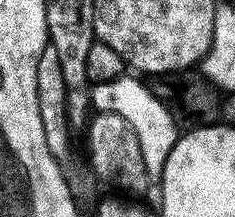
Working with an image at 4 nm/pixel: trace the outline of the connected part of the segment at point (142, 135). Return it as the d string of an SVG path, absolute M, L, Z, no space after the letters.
M127 74L113 80L96 84L90 90L90 103L99 112L115 112L124 118L124 122L135 132L139 140L140 151L143 155L146 169L145 179L154 182L161 181L162 171L168 162L168 154L172 154L174 143L178 141L180 129L174 122L174 115L171 114L169 107L162 104L141 84L133 75Z

